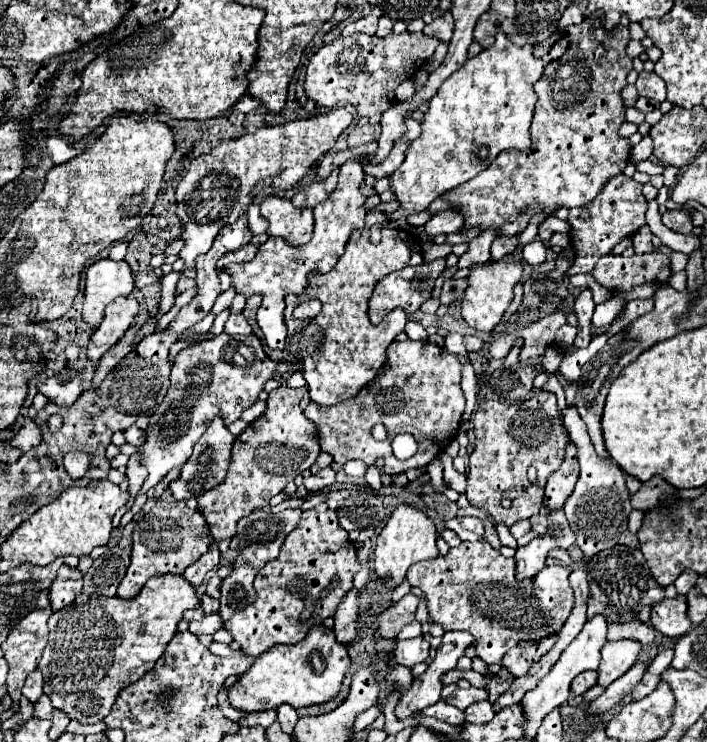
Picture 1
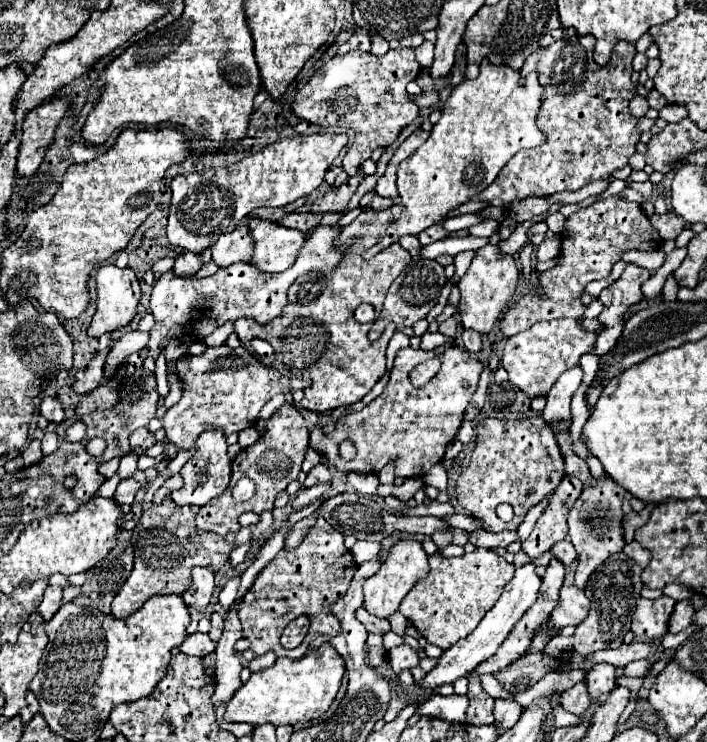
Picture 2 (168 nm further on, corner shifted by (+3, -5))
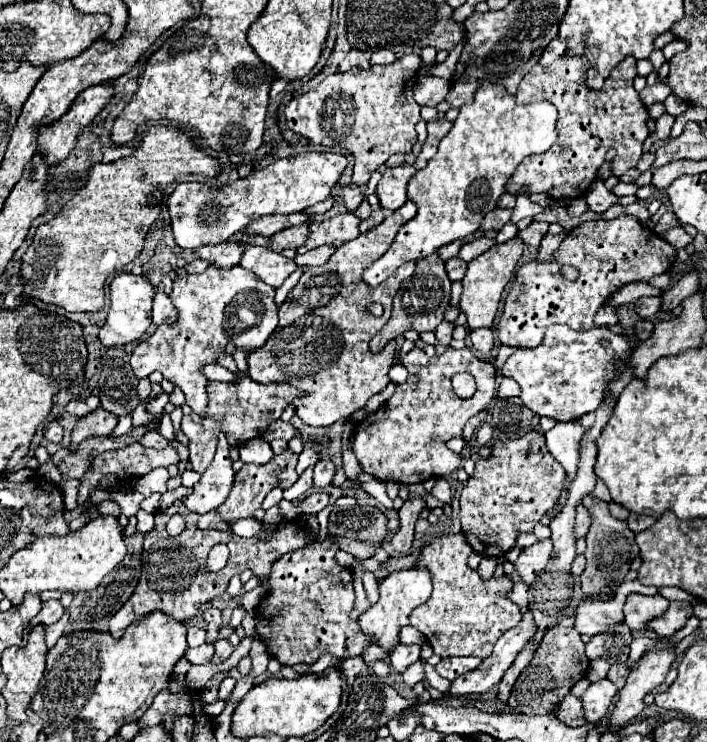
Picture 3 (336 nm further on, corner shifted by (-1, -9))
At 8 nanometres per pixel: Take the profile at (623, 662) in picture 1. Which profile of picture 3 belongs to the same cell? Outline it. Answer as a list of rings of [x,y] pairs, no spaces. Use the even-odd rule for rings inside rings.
[[[603,678],[599,682],[593,682],[581,698],[585,720],[587,722],[603,720],[607,716],[611,704],[613,704],[615,694],[617,694],[617,688],[607,678]]]

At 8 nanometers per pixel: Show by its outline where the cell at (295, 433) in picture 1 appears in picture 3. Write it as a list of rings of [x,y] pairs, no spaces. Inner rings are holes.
[[[289,448],[279,454],[279,456],[273,456],[273,460],[265,466],[251,466],[251,464],[245,464],[237,474],[235,474],[235,484],[233,484],[233,490],[229,494],[229,498],[225,500],[225,504],[221,504],[217,508],[219,516],[225,520],[225,522],[233,522],[233,520],[239,520],[239,518],[247,518],[247,516],[253,516],[255,510],[261,508],[261,502],[263,498],[275,488],[275,486],[281,486],[281,488],[289,488],[297,482],[297,472],[295,472],[295,466],[297,466],[297,454],[293,454]]]

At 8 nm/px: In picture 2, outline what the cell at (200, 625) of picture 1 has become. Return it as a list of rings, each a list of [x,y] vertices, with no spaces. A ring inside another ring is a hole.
[[[195,632],[185,638],[185,642],[179,646],[179,650],[185,654],[193,654],[193,656],[205,656],[207,652],[215,650],[215,642],[209,638],[209,634]]]

